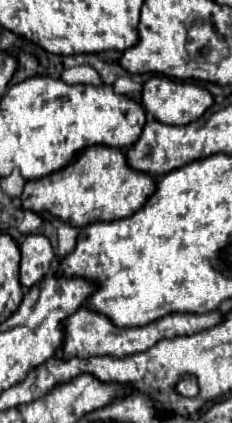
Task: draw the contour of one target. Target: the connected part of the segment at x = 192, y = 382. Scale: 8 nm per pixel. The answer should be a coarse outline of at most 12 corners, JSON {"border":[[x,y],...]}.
{"border":[[184,377],[178,383],[178,393],[184,397],[196,397],[196,379]]}

